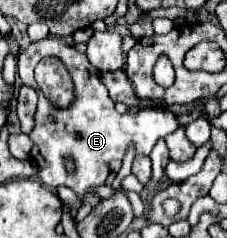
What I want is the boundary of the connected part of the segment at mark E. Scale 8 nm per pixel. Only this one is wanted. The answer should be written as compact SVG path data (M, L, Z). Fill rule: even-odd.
M48 36L40 42L32 42L18 56L18 74L20 74L20 80L26 86L32 86L40 96L38 112L36 112L36 126L30 134L30 138L34 142L32 158L38 164L40 180L46 186L68 186L76 194L84 196L84 204L96 206L100 202L98 196L86 194L86 192L92 186L104 184L104 180L108 176L108 162L114 158L122 160L130 142L136 142L138 152L150 154L156 140L164 138L164 134L170 134L180 126L176 114L170 110L141 110L135 115L120 116L114 108L114 102L108 96L106 86L102 84L100 74L96 70L92 70L92 64L88 62L88 58L84 54L80 54L74 48L74 44L66 42L64 38ZM44 56L58 56L66 64L66 68L74 80L74 90L76 90L76 100L70 104L70 108L64 108L64 110L54 108L54 104L50 104L44 98L44 94L40 92L40 88L34 80L34 68ZM66 154L70 154L78 162L76 174L72 178L68 178L68 174L64 170Z

